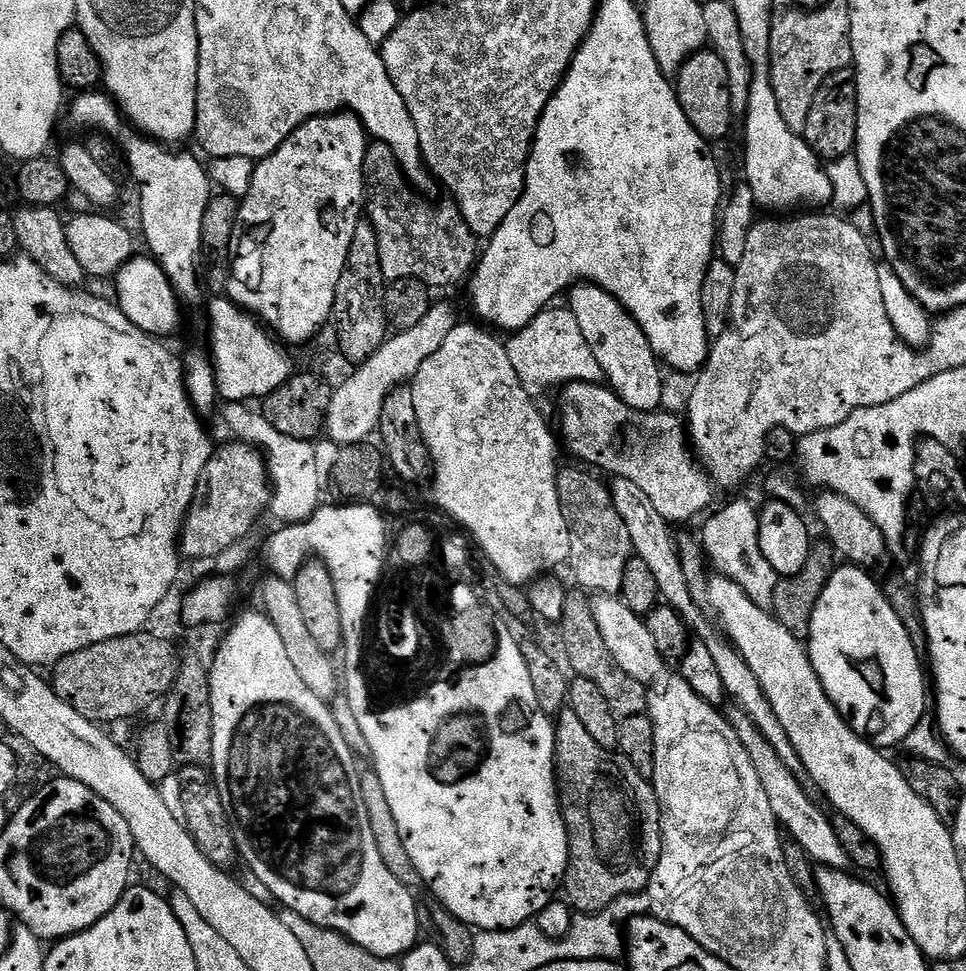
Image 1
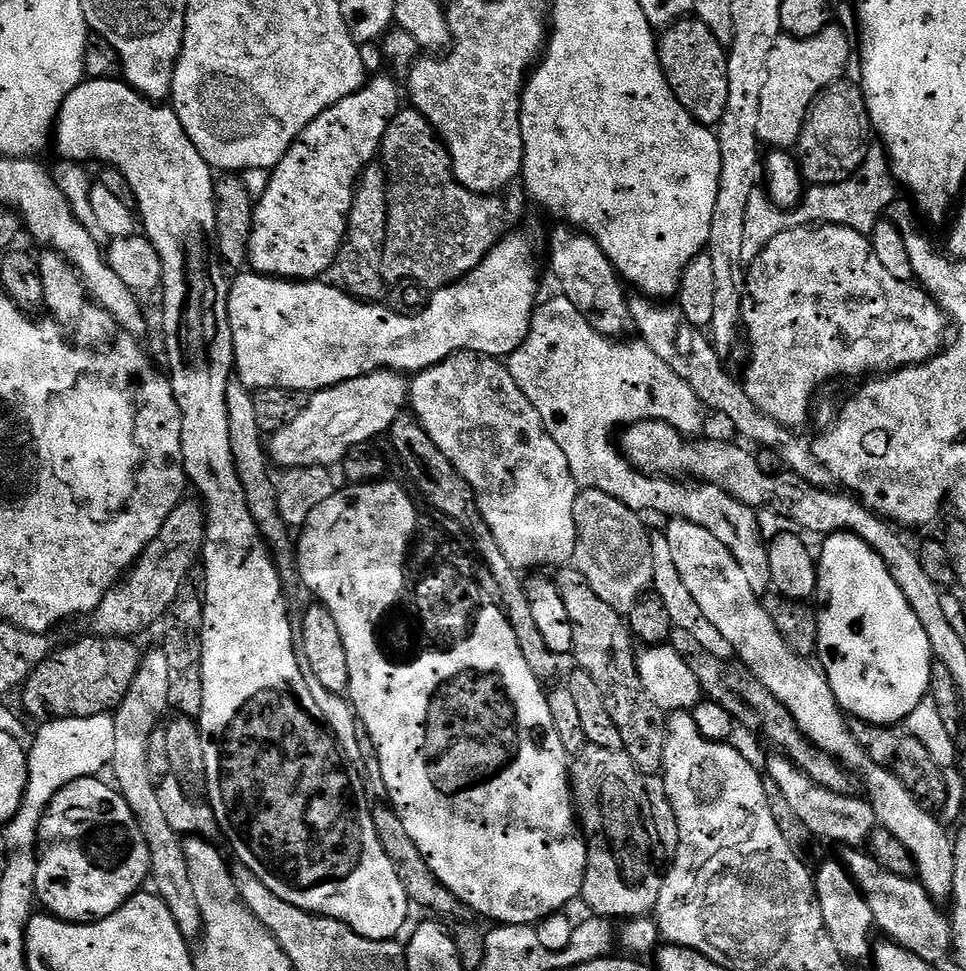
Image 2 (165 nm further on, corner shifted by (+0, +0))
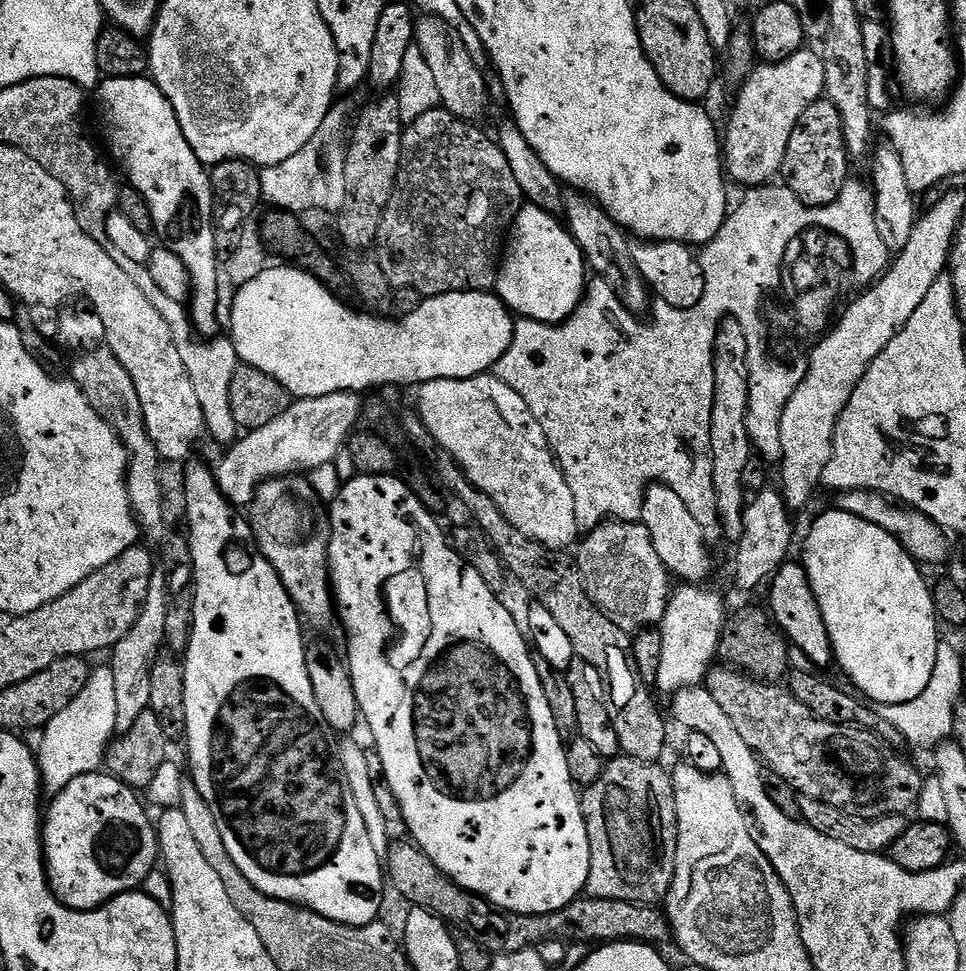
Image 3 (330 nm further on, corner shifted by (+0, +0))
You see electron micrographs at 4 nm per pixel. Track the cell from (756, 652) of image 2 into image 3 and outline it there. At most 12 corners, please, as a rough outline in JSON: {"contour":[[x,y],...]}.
{"contour":[[665,484],[644,490],[640,520],[664,567],[700,584],[706,529]]}

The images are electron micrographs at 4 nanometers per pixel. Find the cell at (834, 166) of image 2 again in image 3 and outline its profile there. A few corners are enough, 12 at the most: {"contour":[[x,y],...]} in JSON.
{"contour":[[826,98],[798,118],[783,183],[825,208],[850,179],[842,114]]}

